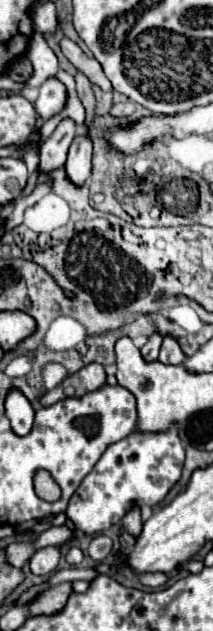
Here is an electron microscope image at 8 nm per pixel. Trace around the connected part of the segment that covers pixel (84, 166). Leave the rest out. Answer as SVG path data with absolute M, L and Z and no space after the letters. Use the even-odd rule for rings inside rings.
M81 129L75 137L75 141L69 147L69 157L65 163L67 177L75 185L83 185L91 177L91 151L93 151L93 141L87 137L87 129Z

